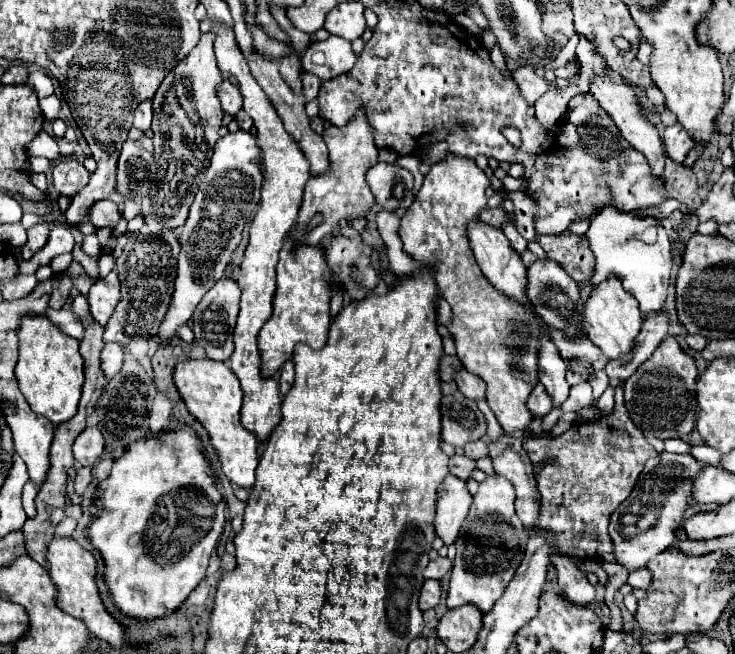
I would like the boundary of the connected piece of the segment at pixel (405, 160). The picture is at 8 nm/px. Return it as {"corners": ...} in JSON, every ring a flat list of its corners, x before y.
{"corners":[[399,156,395,164,397,164,397,166,407,168,407,170,413,174,413,178,415,178,413,194,417,196,417,192,419,192,419,188,421,188,421,184,423,184,423,174,421,174,421,170,419,170,419,164,421,164,421,162,419,162,419,158,417,158,417,156]]}

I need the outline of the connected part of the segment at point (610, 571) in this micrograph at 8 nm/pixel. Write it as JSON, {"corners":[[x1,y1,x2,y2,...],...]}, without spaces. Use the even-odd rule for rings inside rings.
{"corners":[[599,562,601,568,607,572,607,586,605,586,605,602,613,604,613,594,627,582,629,570,619,566,617,562]]}

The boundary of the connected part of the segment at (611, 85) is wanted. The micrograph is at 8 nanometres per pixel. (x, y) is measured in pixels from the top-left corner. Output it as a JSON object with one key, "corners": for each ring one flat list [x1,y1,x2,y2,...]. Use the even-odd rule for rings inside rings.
{"corners":[[603,74,603,76,593,76,591,78,591,86,589,92,599,100,599,104,611,114,611,118,615,120,617,128,621,130,621,134,625,136,625,140,639,152,643,152,643,156,647,158,653,176,663,178,663,166,665,166,665,154,663,154,663,144,659,138,657,128,643,116,643,112,639,110,639,98,633,90,633,86,629,86,625,80,617,78,615,74]]}

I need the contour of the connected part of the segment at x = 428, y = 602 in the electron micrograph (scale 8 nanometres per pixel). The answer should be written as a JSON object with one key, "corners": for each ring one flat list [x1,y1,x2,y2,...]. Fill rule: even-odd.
{"corners":[[425,580,421,586,421,596,419,596,419,608,429,610,435,608,441,600,441,586,437,580]]}

